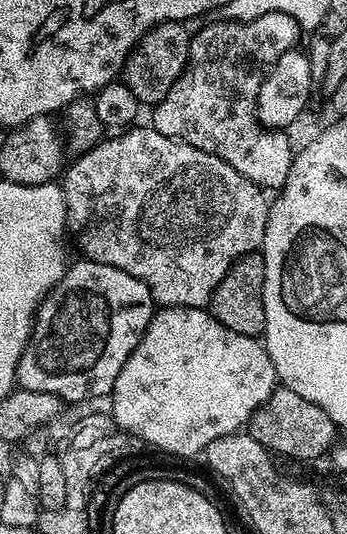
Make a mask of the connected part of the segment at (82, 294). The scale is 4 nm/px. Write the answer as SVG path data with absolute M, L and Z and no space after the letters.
M81 258L67 266L64 277L42 299L34 314L34 327L30 340L18 362L17 384L21 390L52 393L65 402L82 403L85 399L109 396L124 361L136 349L140 337L151 323L156 304L146 283L123 270L103 262Z

